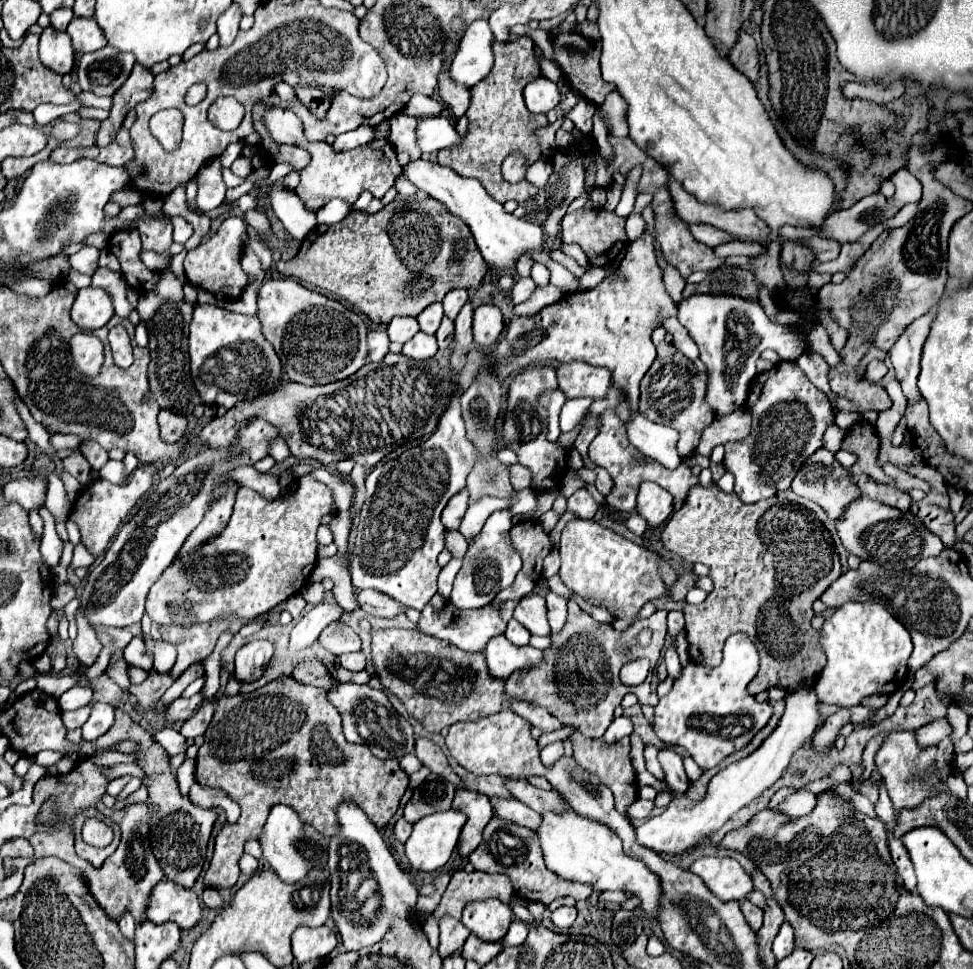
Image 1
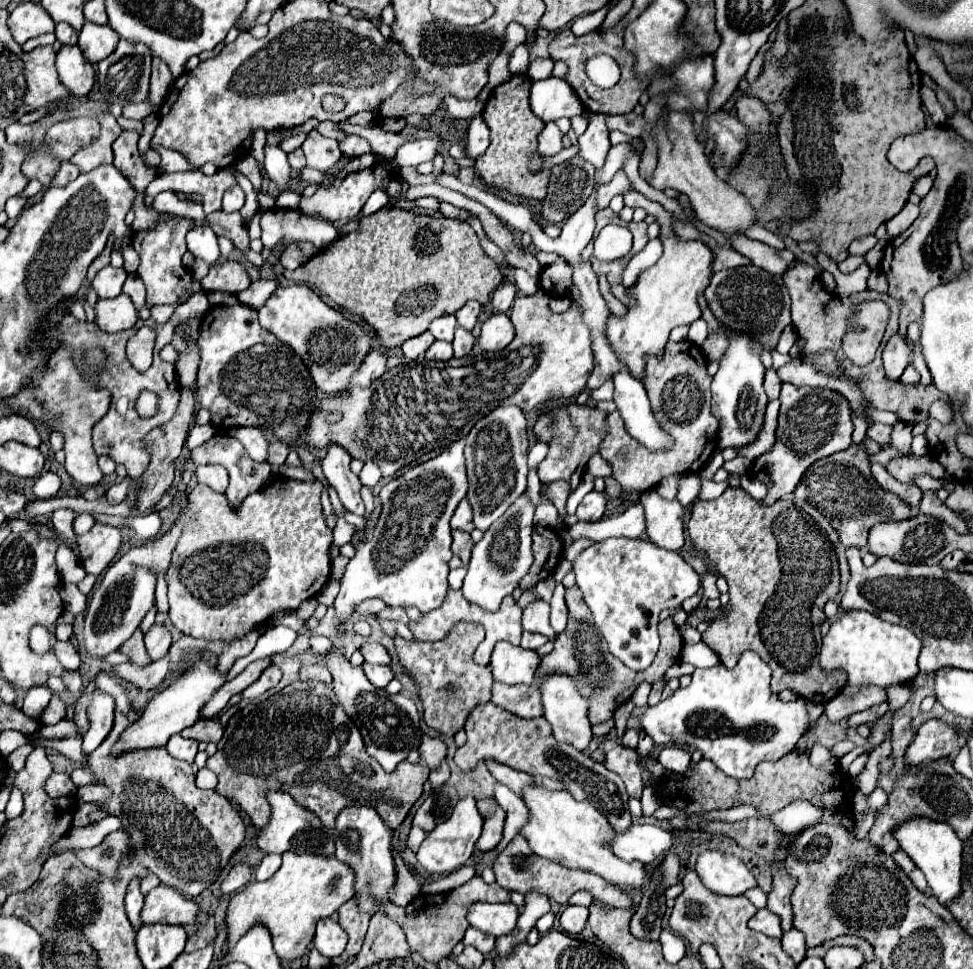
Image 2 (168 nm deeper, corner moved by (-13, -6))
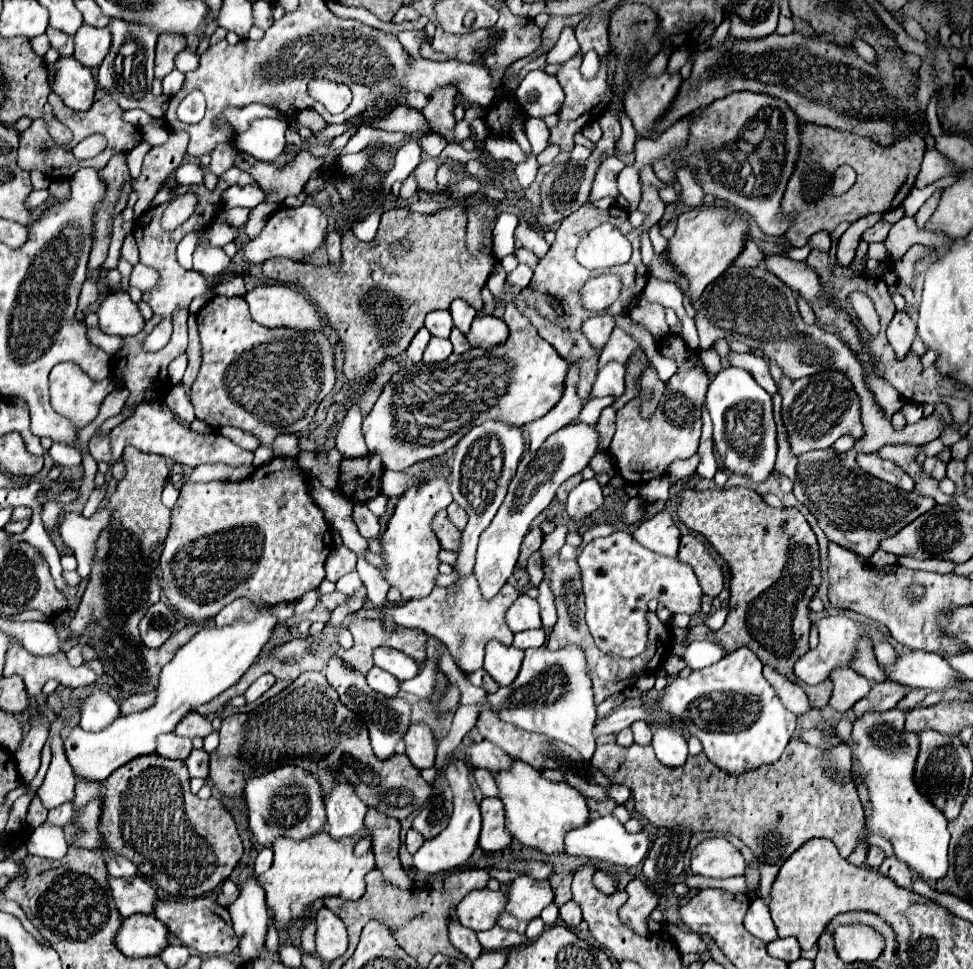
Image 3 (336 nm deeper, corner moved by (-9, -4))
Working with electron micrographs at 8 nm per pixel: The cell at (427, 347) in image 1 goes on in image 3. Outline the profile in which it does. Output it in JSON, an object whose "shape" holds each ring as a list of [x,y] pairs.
{"shape":[[[432,338],[428,348],[424,350],[424,362],[426,364],[434,364],[434,362],[442,362],[446,360],[448,356],[452,354],[452,344],[450,340],[444,340],[444,338]]]}

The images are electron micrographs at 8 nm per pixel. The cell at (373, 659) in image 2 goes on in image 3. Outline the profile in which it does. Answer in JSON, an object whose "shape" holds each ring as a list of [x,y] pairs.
{"shape":[[[376,648],[374,664],[384,668],[386,672],[394,674],[398,680],[410,680],[418,674],[416,662],[410,656],[398,652],[398,650],[392,650],[392,648]]]}

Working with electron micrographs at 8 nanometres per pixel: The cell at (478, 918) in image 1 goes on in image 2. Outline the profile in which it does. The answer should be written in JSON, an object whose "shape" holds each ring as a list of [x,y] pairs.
{"shape":[[[476,902],[468,910],[468,922],[470,926],[494,934],[494,936],[506,936],[514,930],[518,920],[518,908],[508,904],[488,904],[488,902]]]}

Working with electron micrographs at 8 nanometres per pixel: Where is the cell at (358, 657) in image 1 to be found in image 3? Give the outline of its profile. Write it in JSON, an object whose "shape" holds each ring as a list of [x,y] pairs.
{"shape":[[[374,666],[374,668],[368,672],[366,680],[368,680],[368,686],[370,686],[374,692],[382,694],[382,696],[396,696],[398,690],[400,690],[400,688],[398,688],[398,680],[396,680],[390,672],[386,672],[386,670],[378,668],[378,666]]]}

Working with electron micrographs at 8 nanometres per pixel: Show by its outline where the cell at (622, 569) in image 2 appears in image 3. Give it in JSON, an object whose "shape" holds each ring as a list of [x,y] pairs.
{"shape":[[[614,532],[606,538],[596,538],[590,544],[586,544],[582,554],[578,556],[578,566],[582,570],[582,584],[584,584],[584,596],[586,596],[586,622],[596,646],[606,654],[634,658],[644,652],[646,630],[648,630],[646,612],[648,612],[648,602],[652,598],[666,604],[666,608],[670,608],[672,614],[682,612],[692,616],[700,610],[702,588],[692,568],[688,564],[682,564],[678,558],[668,558],[668,556],[660,556],[656,552],[646,550],[628,532]]]}

